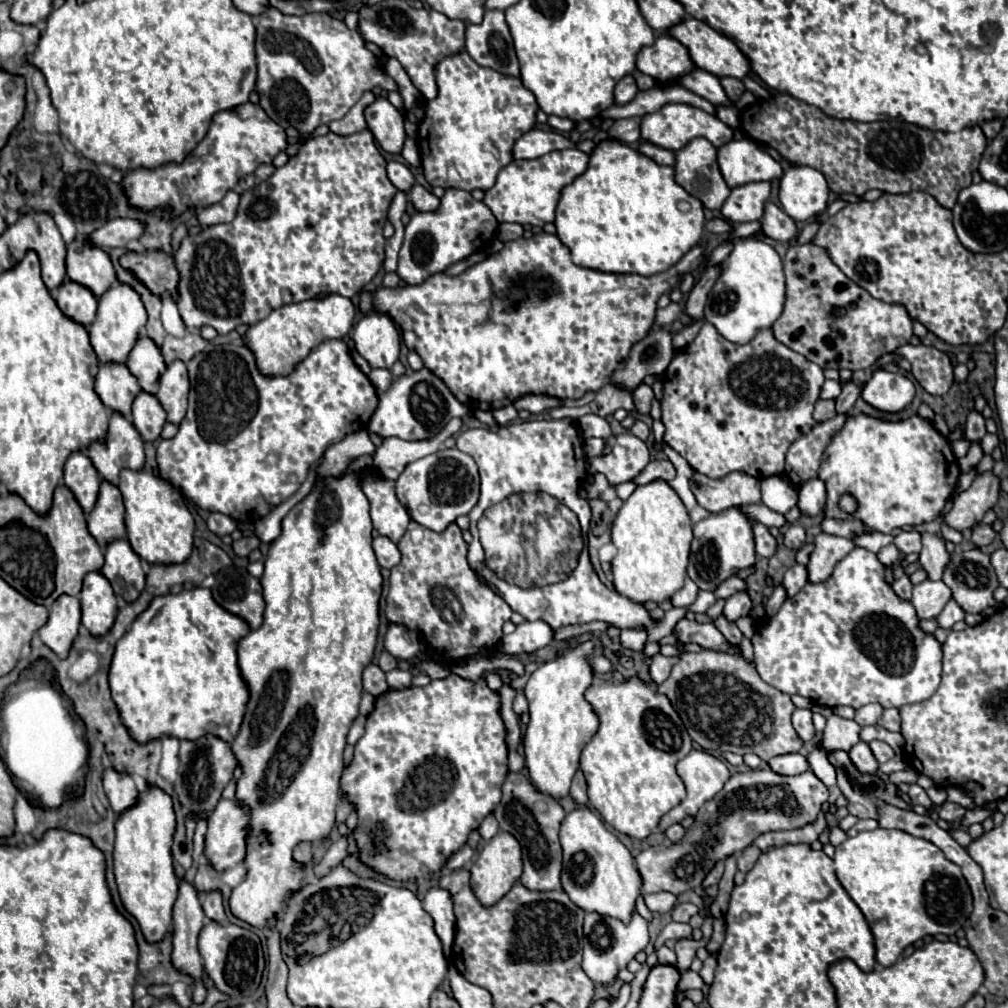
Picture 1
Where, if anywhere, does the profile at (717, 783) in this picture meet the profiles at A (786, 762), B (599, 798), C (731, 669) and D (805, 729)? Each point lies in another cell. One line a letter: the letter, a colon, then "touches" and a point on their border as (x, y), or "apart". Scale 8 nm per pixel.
A: apart
B: touches (682, 783)
C: touches (706, 750)
D: apart

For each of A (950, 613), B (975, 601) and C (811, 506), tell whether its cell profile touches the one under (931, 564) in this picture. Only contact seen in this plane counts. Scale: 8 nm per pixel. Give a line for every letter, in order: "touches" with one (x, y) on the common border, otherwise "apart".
A: apart
B: touches (944, 567)
C: apart

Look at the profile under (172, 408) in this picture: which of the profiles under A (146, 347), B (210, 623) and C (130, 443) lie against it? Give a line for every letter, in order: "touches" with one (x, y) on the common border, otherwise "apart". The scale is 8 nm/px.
A: touches (158, 379)
B: apart
C: apart

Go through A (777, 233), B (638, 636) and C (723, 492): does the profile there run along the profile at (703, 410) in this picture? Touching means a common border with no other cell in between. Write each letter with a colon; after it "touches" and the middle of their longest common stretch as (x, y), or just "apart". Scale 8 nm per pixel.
A: apart
B: apart
C: touches (728, 473)

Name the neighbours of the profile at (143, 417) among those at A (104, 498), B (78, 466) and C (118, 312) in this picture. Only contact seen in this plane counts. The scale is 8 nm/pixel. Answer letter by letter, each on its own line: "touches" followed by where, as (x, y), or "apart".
A: apart
B: apart
C: apart

